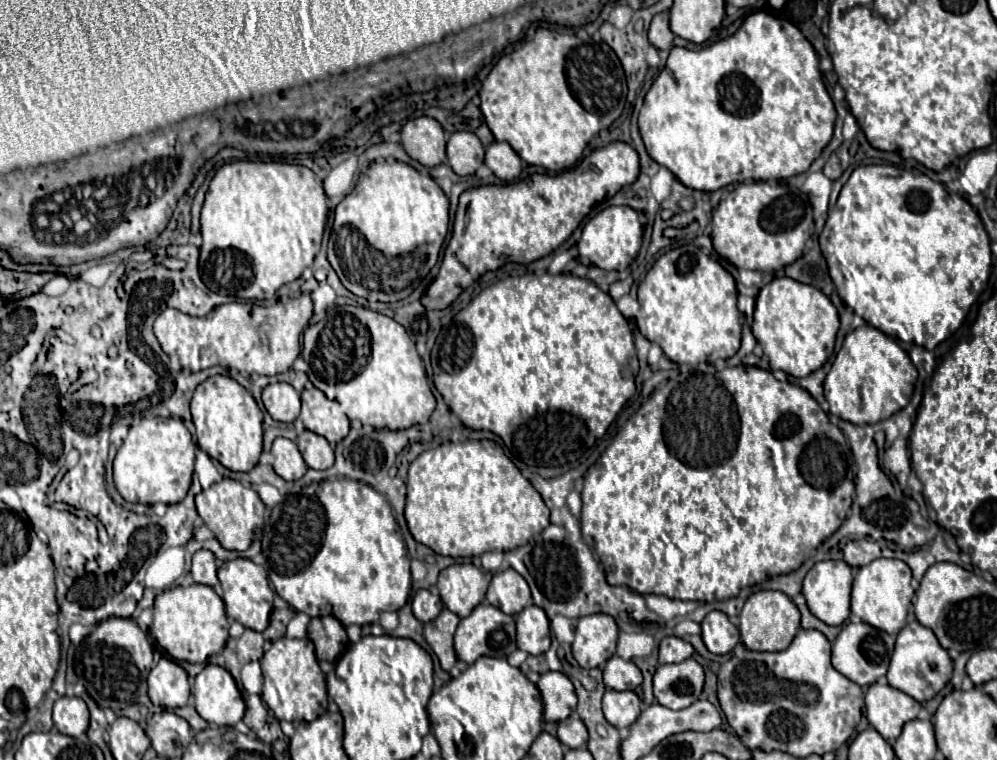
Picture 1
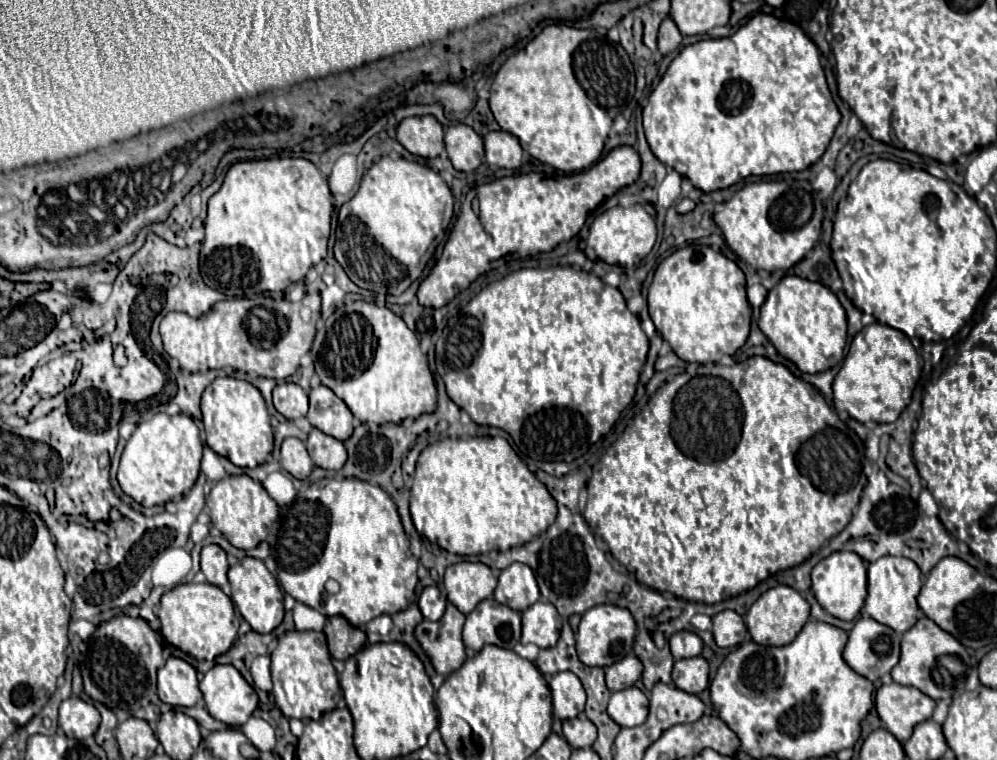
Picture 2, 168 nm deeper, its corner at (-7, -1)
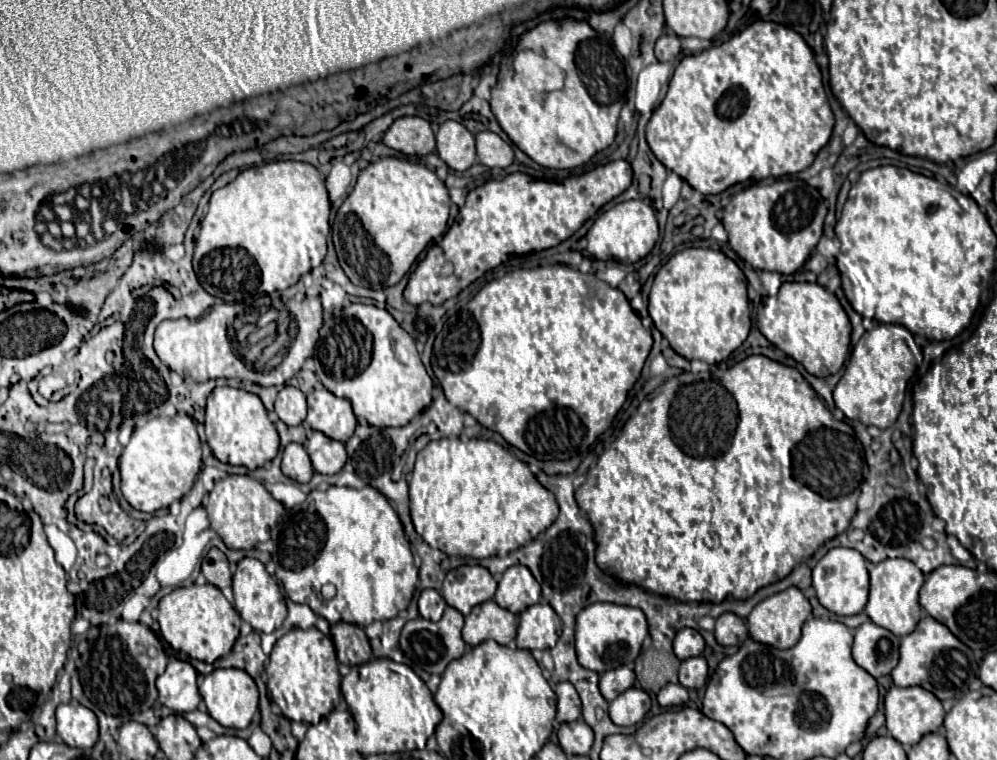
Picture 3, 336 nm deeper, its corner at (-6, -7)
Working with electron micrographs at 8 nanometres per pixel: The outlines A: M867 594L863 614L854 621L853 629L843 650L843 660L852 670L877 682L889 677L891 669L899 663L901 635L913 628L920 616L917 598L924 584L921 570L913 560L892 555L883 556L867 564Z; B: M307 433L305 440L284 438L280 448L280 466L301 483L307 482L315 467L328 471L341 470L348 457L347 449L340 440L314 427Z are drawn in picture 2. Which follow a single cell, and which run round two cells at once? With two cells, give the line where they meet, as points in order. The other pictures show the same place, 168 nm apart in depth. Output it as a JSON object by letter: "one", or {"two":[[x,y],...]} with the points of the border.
{"A":{"two":[[863,614],[865,613],[873,619],[892,627],[900,635]]},"B":{"two":[[304,440],[303,443],[308,451],[308,455],[315,466]]}}

